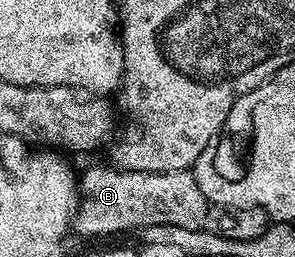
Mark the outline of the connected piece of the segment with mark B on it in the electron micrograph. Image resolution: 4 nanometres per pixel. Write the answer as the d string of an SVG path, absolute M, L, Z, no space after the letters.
M96 165L78 177L80 201L71 228L82 236L108 237L111 233L128 233L131 229L139 231L155 225L198 229L207 222L210 202L202 195L202 187L198 187L191 172L179 169L169 173L147 173L105 165Z

